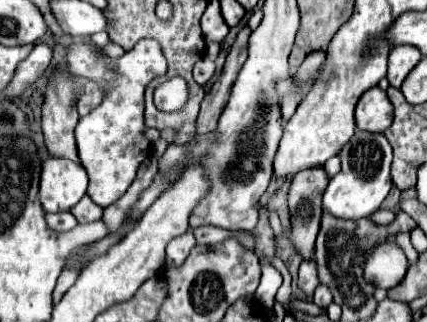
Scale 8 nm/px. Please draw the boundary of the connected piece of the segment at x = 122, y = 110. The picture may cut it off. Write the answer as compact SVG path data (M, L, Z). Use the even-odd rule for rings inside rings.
M141 39L137 45L123 53L119 59L109 59L93 43L77 41L67 45L65 55L67 71L73 77L85 77L99 85L107 85L107 95L101 105L95 107L87 117L79 119L75 137L79 147L79 159L89 175L87 195L101 207L113 205L125 195L135 181L139 165L151 155L151 141L145 131L145 87L149 81L159 79L167 73L167 61L161 53L161 45L153 39Z

